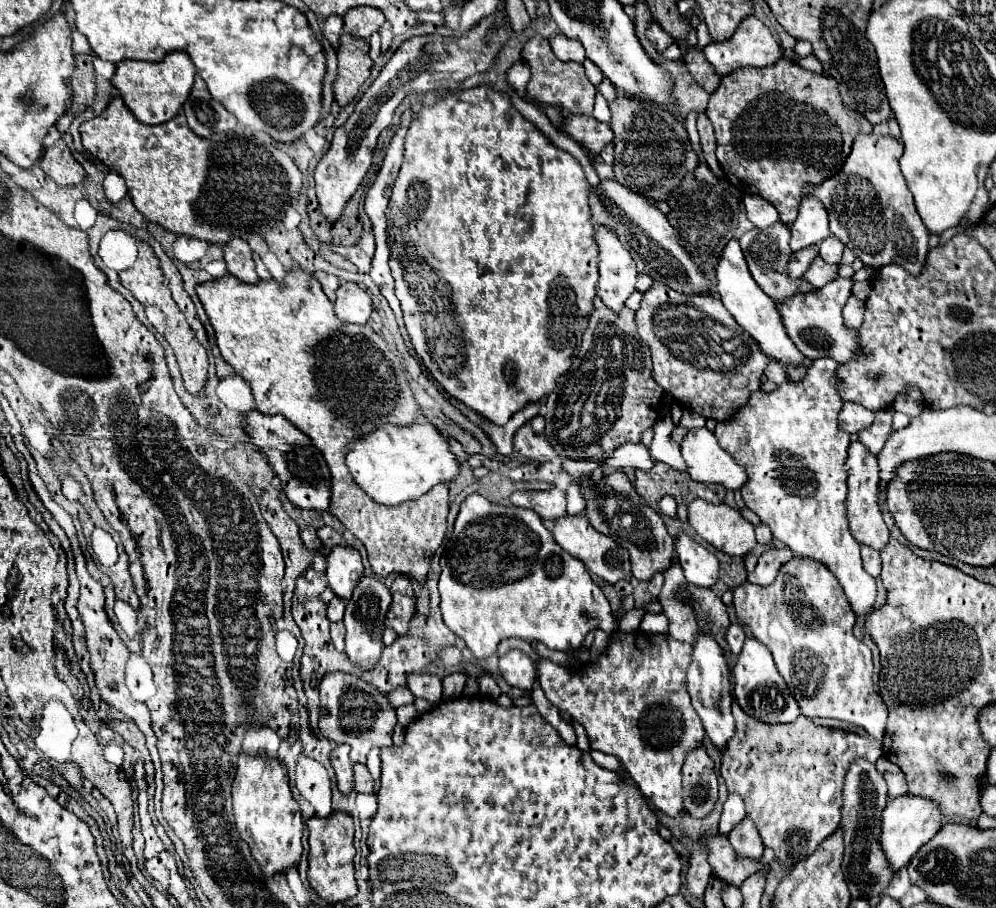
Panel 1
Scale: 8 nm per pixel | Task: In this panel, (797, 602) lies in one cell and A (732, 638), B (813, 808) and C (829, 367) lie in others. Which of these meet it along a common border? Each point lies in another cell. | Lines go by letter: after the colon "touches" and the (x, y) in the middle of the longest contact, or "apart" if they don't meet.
A: touches (745, 628)
B: touches (873, 737)
C: touches (833, 576)

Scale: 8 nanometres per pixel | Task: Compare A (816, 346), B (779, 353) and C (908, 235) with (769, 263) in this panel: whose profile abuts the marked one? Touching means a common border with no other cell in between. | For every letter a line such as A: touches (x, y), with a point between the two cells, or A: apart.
A: touches (793, 295)
B: touches (751, 273)
C: apart

